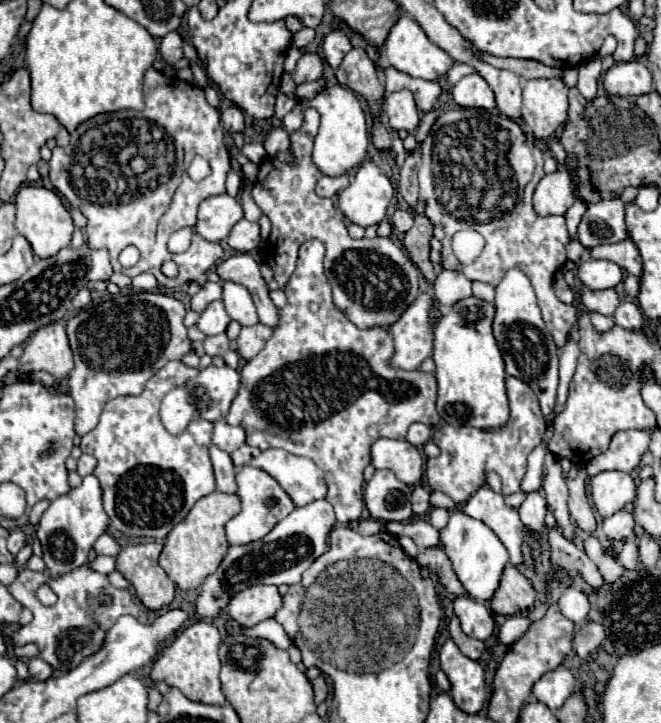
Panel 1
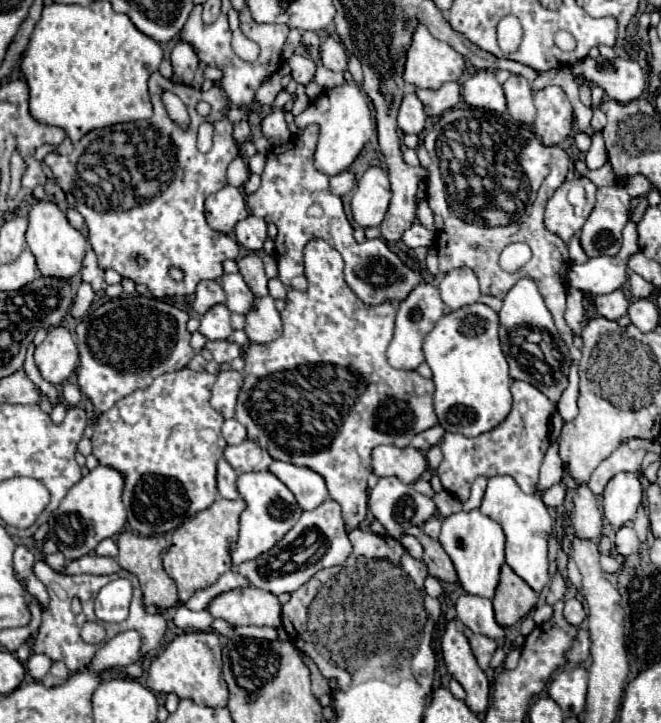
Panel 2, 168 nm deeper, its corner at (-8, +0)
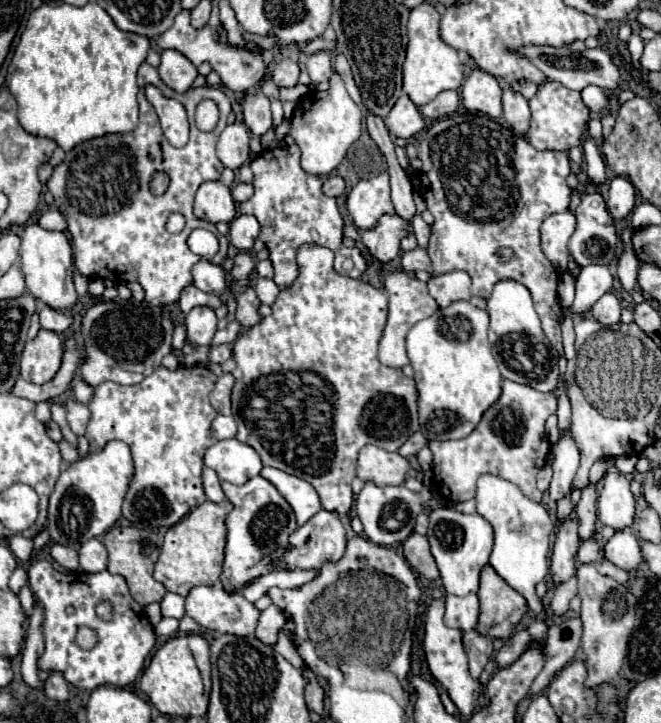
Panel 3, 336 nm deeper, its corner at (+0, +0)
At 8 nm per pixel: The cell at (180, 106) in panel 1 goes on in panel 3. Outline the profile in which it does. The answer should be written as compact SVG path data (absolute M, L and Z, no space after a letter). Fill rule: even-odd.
M142 63L138 69L138 85L140 125L130 133L104 135L76 145L66 153L66 159L54 167L46 187L68 221L68 231L74 245L74 263L82 275L110 281L134 279L142 285L150 305L170 305L178 301L180 291L194 281L194 277L190 277L190 269L200 261L200 257L194 255L186 243L194 229L204 227L218 237L220 251L212 259L214 265L220 265L228 253L226 237L216 229L214 223L194 217L193 203L198 187L206 181L220 179L220 173L224 171L224 165L216 155L216 143L232 109L226 93L220 87L216 89L206 85L200 89L190 89L188 93L174 93L174 89L170 89L158 77L158 71L148 63ZM146 83L156 85L166 97L174 97L186 107L190 119L190 141L186 147L172 147L166 141L158 119L152 119L152 107L144 95ZM204 99L212 99L220 109L216 129L208 133L198 131L194 123L196 105ZM158 171L164 171L170 179L164 195L152 195L150 191L150 179ZM172 213L182 213L186 217L186 227L176 235L166 231L166 221Z

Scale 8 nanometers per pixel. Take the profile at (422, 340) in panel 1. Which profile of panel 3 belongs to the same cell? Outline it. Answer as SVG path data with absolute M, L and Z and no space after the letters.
M394 273L394 275L386 277L384 289L388 291L388 305L390 305L390 309L388 309L388 323L386 323L384 335L380 339L378 359L386 367L400 369L400 367L410 363L410 359L406 355L406 333L420 319L426 319L426 317L434 315L438 311L438 303L430 297L430 293L426 289L426 283L418 281L414 275L408 275L408 273Z

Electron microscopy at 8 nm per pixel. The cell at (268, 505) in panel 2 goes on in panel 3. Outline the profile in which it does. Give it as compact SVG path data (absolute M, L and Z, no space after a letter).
M252 477L244 485L232 485L222 481L222 489L228 501L234 505L230 515L226 517L228 537L226 537L226 559L224 559L224 589L238 591L252 579L272 571L266 567L268 559L280 557L288 543L288 535L296 529L294 511L288 501L278 493L278 489L264 477Z

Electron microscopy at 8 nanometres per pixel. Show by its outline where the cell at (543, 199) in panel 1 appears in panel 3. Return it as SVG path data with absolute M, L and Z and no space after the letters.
M570 209L554 213L544 219L542 231L542 251L544 255L558 267L560 271L566 269L568 263L568 239L576 229L576 217Z

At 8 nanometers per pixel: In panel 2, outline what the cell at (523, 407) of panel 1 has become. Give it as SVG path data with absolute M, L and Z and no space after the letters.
M512 381L514 405L508 417L478 437L462 437L458 433L444 433L438 447L442 449L442 463L438 467L440 481L446 491L450 491L460 501L470 497L470 487L476 477L512 475L524 493L534 493L538 485L538 473L544 453L550 445L550 419L556 413L556 403L552 403L544 393L526 381Z

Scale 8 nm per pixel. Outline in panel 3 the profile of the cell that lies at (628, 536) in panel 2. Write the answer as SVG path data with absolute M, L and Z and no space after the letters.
M628 529L616 531L604 545L604 557L624 571L636 569L642 563L638 537Z

